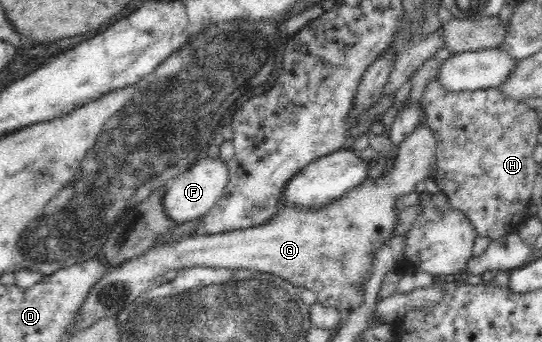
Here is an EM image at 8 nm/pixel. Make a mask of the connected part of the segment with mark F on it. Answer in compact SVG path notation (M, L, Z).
M201 155L185 172L175 177L163 195L163 208L167 216L178 225L195 221L205 214L223 196L229 183L228 166L219 157L211 158Z

